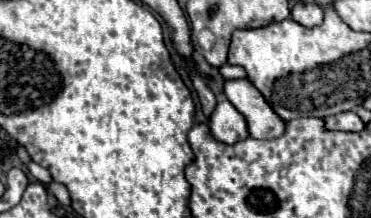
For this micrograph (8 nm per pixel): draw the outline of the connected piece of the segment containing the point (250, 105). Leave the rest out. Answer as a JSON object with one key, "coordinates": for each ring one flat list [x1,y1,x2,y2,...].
{"coordinates":[[226,80,224,94,246,118,252,138,270,140,284,134,284,120,280,120,276,112,272,112,270,104,248,80]]}

